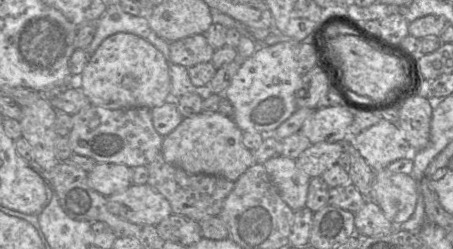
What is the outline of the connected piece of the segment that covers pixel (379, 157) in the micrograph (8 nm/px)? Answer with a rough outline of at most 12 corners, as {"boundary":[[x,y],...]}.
{"boundary":[[381,119],[350,142],[374,171],[413,160],[399,127]]}

